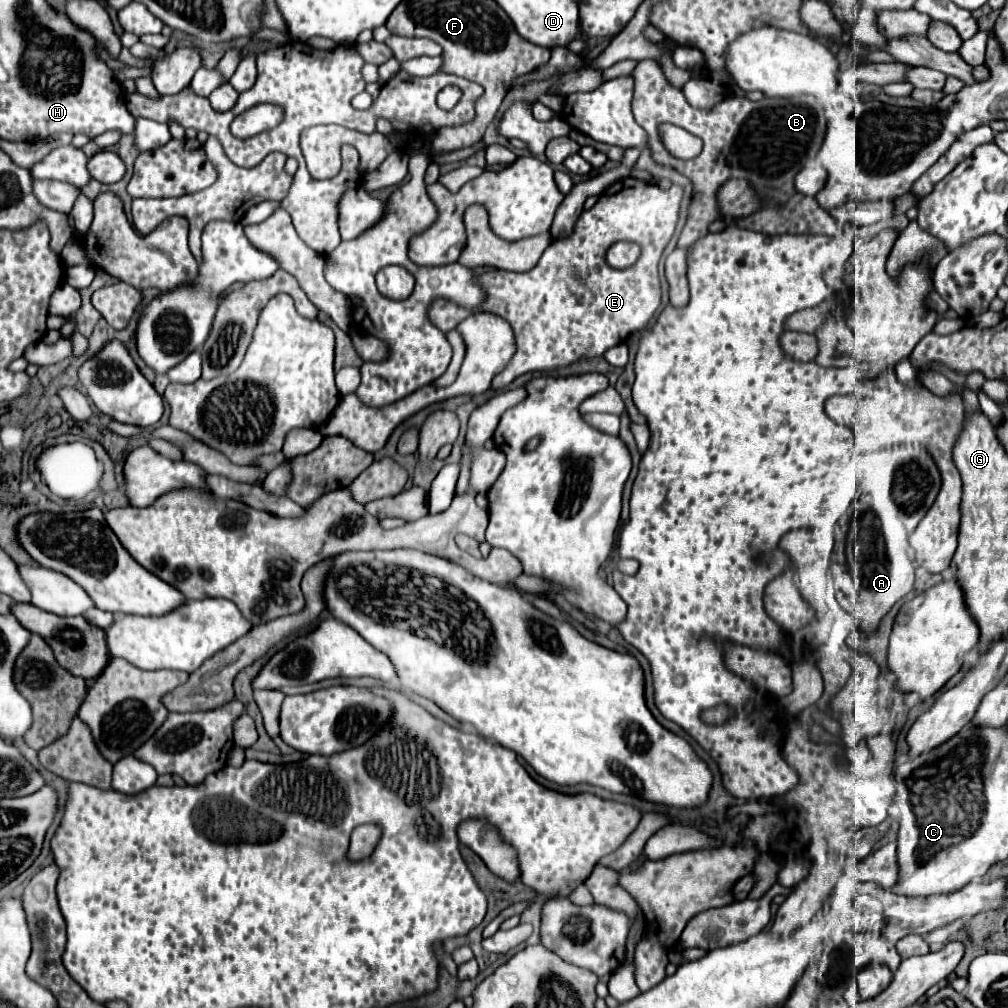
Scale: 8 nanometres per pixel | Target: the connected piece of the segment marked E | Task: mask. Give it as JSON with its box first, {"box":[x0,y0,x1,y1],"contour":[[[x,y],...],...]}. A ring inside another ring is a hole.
{"box":[477,177,683,389],"contour":[[[633,177],[619,179],[599,195],[597,203],[591,209],[581,213],[573,235],[569,239],[553,241],[543,251],[539,263],[531,271],[513,273],[493,269],[481,275],[481,285],[485,285],[487,299],[485,305],[481,305],[481,309],[477,311],[491,311],[507,317],[513,333],[517,335],[517,353],[513,355],[513,361],[507,365],[507,369],[503,369],[503,373],[493,379],[493,389],[505,389],[513,379],[523,373],[555,371],[583,359],[603,357],[607,349],[623,343],[631,333],[643,331],[649,325],[661,305],[659,259],[675,233],[681,197],[683,187],[675,183],[669,189],[661,189],[659,185]],[[615,241],[635,241],[641,247],[641,257],[635,265],[617,271],[605,263],[605,251]]]}

